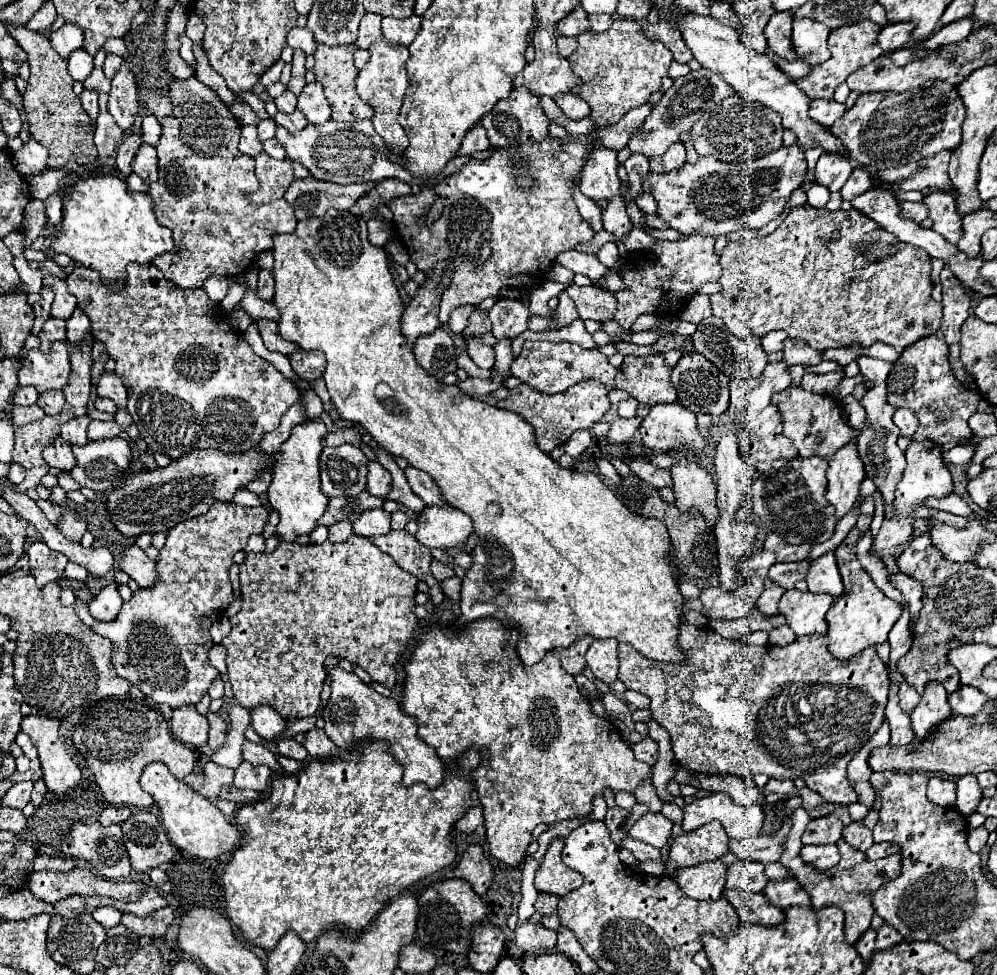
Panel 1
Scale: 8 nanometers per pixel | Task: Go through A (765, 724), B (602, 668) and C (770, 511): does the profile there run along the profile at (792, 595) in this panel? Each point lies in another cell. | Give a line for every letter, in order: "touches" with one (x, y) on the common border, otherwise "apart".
A: touches (812, 633)
B: apart
C: apart

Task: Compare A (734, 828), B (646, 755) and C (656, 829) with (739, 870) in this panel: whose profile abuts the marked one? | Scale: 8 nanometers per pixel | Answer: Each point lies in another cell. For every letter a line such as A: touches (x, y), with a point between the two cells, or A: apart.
A: apart
B: apart
C: apart

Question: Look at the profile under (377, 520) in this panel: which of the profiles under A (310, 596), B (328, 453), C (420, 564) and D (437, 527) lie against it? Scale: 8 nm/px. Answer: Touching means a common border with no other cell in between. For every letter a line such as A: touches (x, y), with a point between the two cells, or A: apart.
A: touches (361, 535)
B: apart
C: touches (380, 534)
D: apart

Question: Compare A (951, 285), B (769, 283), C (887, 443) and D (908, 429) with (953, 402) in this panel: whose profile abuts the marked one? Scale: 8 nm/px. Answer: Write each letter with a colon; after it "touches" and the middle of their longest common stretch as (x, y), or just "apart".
A: touches (943, 339)
B: touches (917, 340)
C: touches (886, 388)
D: touches (913, 413)

